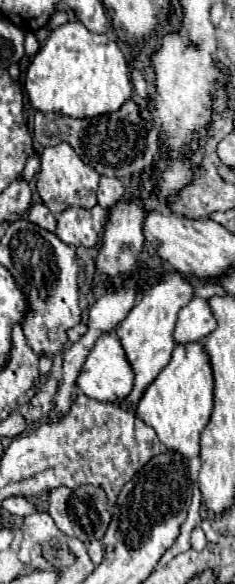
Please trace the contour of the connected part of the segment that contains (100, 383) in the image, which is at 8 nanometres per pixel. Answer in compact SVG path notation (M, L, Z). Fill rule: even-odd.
M103 333L95 341L95 345L89 351L87 361L77 377L77 387L81 389L81 393L85 393L87 397L97 399L97 401L123 401L125 395L129 395L129 391L133 387L133 371L125 359L125 351L115 335Z

